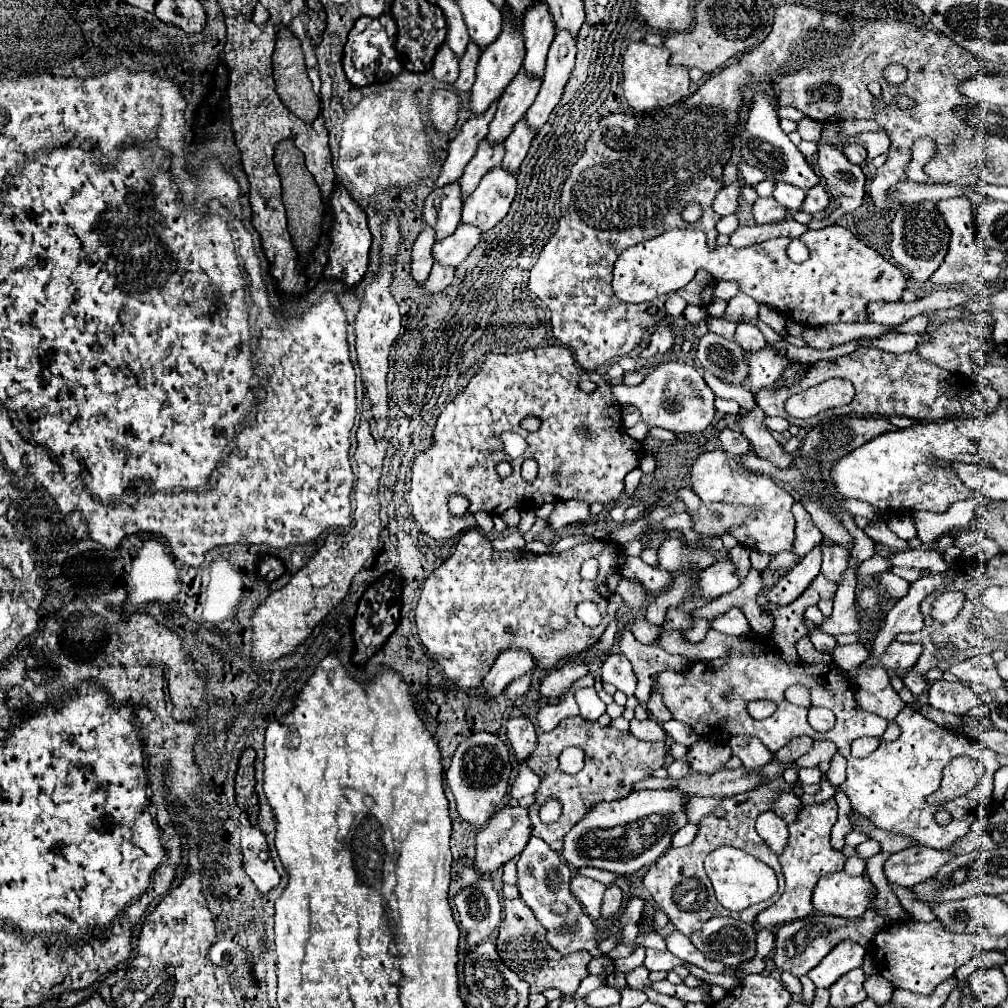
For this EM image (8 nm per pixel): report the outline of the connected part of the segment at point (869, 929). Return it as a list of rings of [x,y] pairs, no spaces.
[[[869,908],[859,918],[821,918],[819,912],[813,912],[803,920],[781,926],[781,930],[777,932],[777,940],[775,940],[773,962],[779,972],[791,972],[793,976],[799,978],[807,974],[811,968],[815,968],[825,958],[825,954],[829,954],[843,940],[853,940],[861,944],[863,948],[867,948],[873,942],[873,936],[883,926],[885,926],[885,920],[883,918],[879,920],[879,914],[873,908]]]

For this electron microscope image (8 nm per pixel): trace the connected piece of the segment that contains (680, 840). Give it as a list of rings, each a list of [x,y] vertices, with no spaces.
[[[685,824],[681,830],[677,830],[677,832],[673,834],[671,846],[685,846],[685,844],[691,844],[695,832],[697,832],[697,826],[695,826],[695,824]]]

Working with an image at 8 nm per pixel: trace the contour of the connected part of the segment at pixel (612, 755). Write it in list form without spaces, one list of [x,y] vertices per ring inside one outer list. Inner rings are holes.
[[[581,716],[565,718],[557,728],[539,736],[537,752],[529,758],[529,768],[541,776],[541,786],[537,790],[537,802],[529,808],[529,818],[533,822],[533,836],[545,840],[555,852],[561,852],[565,834],[581,820],[589,808],[597,802],[619,800],[625,798],[631,790],[633,782],[647,778],[653,770],[663,768],[667,746],[665,742],[643,742],[635,738],[631,732],[617,732],[613,726],[603,726],[599,722],[583,720]],[[567,746],[581,746],[585,752],[585,766],[575,776],[559,770],[559,754]],[[557,798],[563,806],[563,812],[557,822],[545,824],[539,820],[539,808],[549,800]]]

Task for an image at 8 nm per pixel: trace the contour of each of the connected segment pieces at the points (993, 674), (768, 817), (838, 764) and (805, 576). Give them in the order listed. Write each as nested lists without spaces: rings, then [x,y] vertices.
[[[978,655],[951,665],[946,671],[971,686],[976,694],[981,695],[983,692],[1004,686],[995,664],[990,655]]]
[[[765,812],[757,818],[757,826],[755,826],[757,834],[763,838],[763,842],[773,850],[773,854],[781,854],[787,846],[789,840],[789,830],[787,824],[775,816],[773,812]]]
[[[833,756],[833,760],[831,760],[831,768],[827,770],[827,780],[831,782],[831,784],[841,784],[843,780],[845,780],[845,758],[843,756]]]
[[[823,542],[817,544],[793,570],[789,570],[783,578],[779,578],[771,588],[765,590],[769,604],[783,606],[783,604],[789,604],[795,596],[801,596],[801,592],[819,574],[821,550],[823,550]]]

